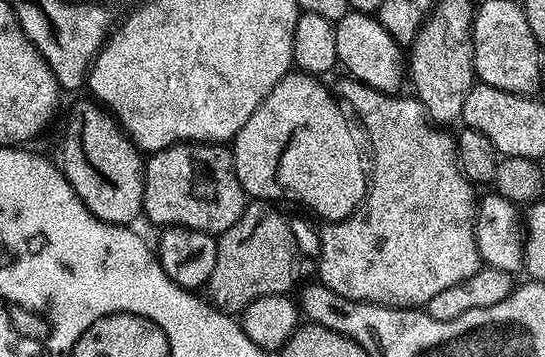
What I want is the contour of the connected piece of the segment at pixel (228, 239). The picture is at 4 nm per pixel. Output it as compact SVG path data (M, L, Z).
M270 201L247 202L244 213L240 213L240 221L236 221L236 225L217 236L216 265L212 268L212 277L208 284L208 299L218 310L241 313L248 304L256 301L256 297L285 295L293 292L303 282L302 274L305 273L306 267L302 264L302 251L298 248L298 239L294 236L289 221L274 207L277 206Z

